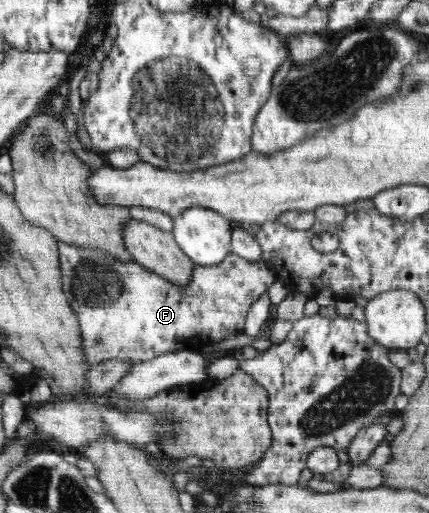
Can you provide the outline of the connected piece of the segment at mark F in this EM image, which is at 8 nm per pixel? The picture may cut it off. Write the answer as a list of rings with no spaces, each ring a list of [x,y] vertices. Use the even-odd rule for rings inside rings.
[[[55,238],[63,274],[63,293],[75,311],[84,336],[84,355],[91,365],[118,359],[140,363],[177,351],[197,350],[209,343],[219,342],[244,332],[250,306],[268,291],[276,278],[265,262],[248,261],[234,253],[228,254],[220,264],[194,265],[187,289],[178,289],[172,281],[153,273],[134,261],[118,261],[100,253],[100,249],[82,249]]]

